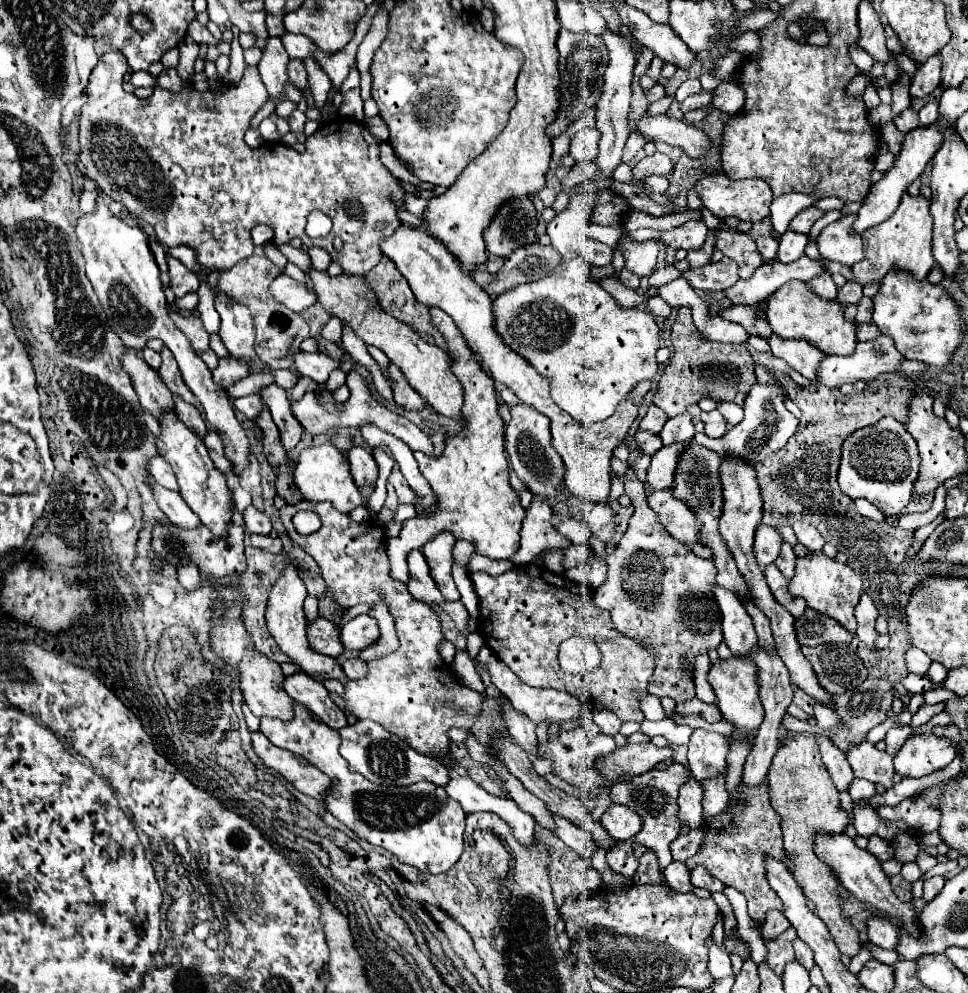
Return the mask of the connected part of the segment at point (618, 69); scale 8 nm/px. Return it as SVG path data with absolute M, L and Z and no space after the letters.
M606 30L606 34L602 36L602 40L608 46L608 54L610 54L610 62L604 74L604 86L602 86L602 96L596 104L596 128L602 132L600 138L600 154L596 158L596 164L602 170L602 180L612 176L612 170L622 162L622 148L630 136L630 128L628 128L628 112L630 112L630 84L632 84L632 70L636 64L634 52L630 48L630 44L626 42L626 38L620 38L616 34L612 34L610 30Z

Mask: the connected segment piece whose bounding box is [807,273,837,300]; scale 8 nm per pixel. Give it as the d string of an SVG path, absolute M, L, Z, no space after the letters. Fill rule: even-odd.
M830 273L813 278L810 282L807 282L807 284L814 290L814 292L816 292L816 294L827 300L831 299L833 288L837 288Z

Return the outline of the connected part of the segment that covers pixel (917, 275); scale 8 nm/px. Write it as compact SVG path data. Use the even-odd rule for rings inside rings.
M906 194L902 198L902 204L898 206L898 212L894 212L890 220L862 232L862 240L864 240L866 258L850 268L852 282L860 286L868 286L874 282L880 284L890 270L908 270L914 280L918 282L924 280L934 266L934 258L930 252L930 240L932 240L930 202L924 196Z

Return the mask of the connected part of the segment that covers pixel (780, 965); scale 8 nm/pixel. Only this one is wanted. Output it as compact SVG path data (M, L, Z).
M788 928L784 934L780 934L772 940L766 940L766 948L768 948L766 964L770 966L770 970L774 970L776 976L782 976L784 966L794 960L794 950L792 950L792 940L794 938L796 938L794 928Z

